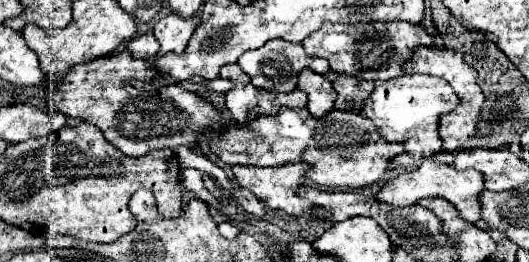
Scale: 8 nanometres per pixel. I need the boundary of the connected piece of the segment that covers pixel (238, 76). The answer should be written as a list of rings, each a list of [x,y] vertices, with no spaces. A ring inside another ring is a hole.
[[[227,64],[221,68],[221,78],[227,78],[227,80],[233,80],[233,82],[243,82],[243,84],[249,84],[249,76],[243,74],[243,70],[239,68],[239,64]]]

